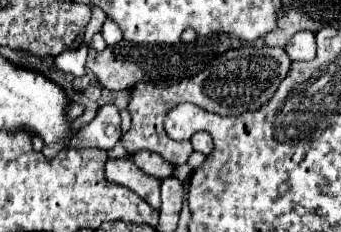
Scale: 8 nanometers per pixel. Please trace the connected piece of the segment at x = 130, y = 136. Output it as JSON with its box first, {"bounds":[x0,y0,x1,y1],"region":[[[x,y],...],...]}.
{"bounds":[121,45,291,167],"region":[[[245,45],[239,49],[231,49],[217,59],[211,61],[203,71],[199,71],[193,77],[187,77],[175,85],[169,87],[153,87],[149,83],[137,83],[131,93],[129,101],[129,113],[133,117],[133,125],[127,133],[121,137],[121,145],[129,151],[155,151],[159,153],[169,165],[177,167],[187,163],[189,155],[193,153],[190,140],[176,141],[165,135],[165,115],[177,107],[179,103],[193,103],[205,111],[217,113],[217,115],[241,115],[245,111],[259,109],[265,105],[277,91],[279,83],[289,73],[291,59],[285,55],[281,47],[255,47]]]}

